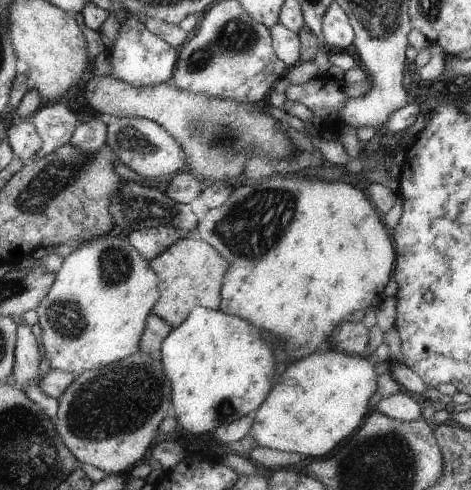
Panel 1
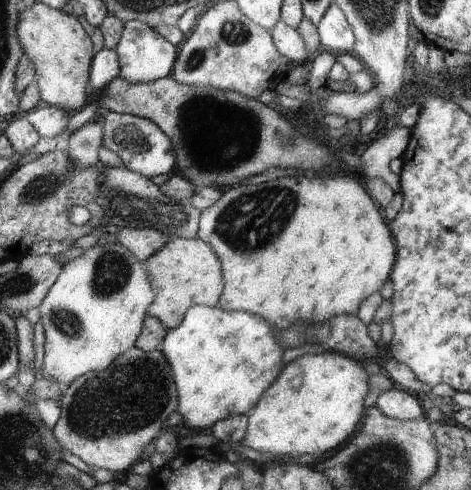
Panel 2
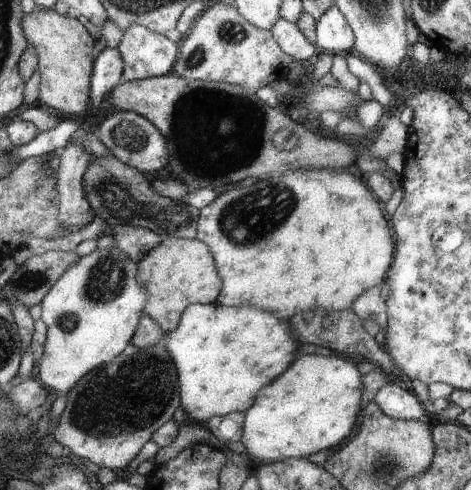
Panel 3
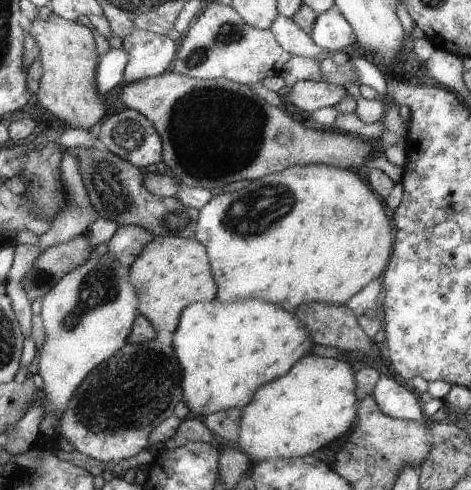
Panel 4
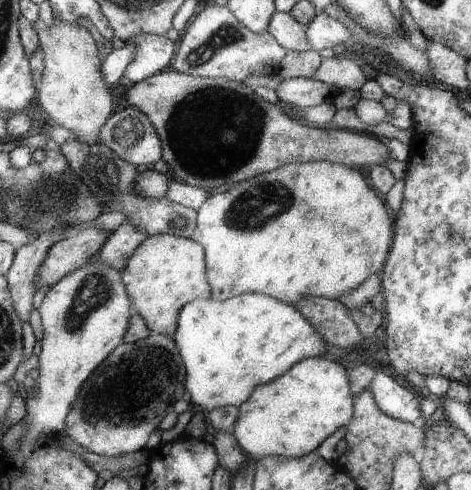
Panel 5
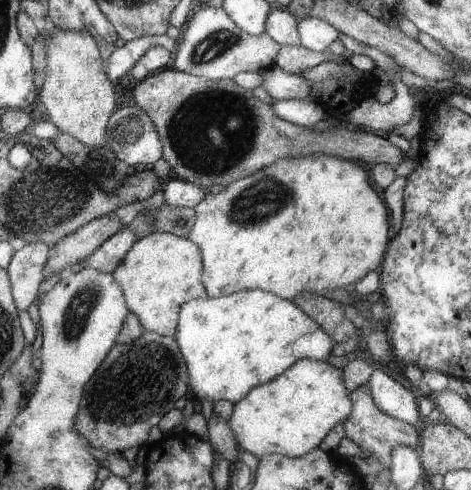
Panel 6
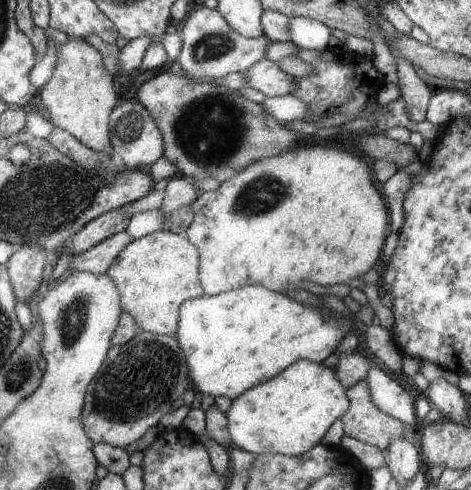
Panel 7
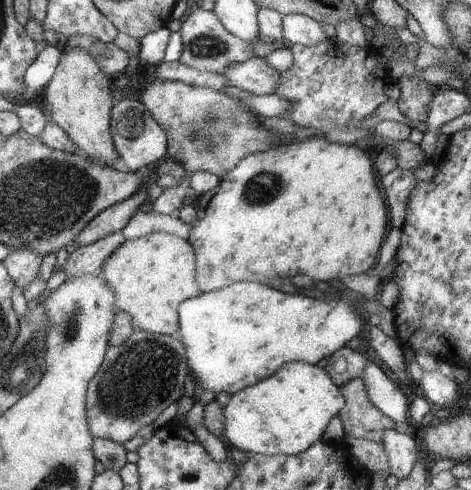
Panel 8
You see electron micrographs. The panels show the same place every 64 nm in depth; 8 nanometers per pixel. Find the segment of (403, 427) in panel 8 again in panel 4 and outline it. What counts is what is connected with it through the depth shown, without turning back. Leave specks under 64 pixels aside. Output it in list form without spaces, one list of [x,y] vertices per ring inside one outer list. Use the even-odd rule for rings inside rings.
[[[379,376],[375,380],[375,386],[371,388],[371,398],[377,402],[377,408],[385,412],[385,416],[395,418],[395,420],[405,420],[405,422],[429,422],[423,418],[421,404],[423,400],[417,400],[415,394],[399,384],[395,384],[387,376]]]

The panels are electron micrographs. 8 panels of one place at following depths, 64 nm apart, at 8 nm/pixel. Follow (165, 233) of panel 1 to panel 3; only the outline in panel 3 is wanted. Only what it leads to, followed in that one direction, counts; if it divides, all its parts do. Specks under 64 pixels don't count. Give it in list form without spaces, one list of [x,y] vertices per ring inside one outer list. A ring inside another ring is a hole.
[[[115,226],[111,230],[111,238],[115,248],[123,256],[127,256],[133,264],[141,260],[141,256],[161,240],[161,236],[143,228],[133,228],[133,226]]]

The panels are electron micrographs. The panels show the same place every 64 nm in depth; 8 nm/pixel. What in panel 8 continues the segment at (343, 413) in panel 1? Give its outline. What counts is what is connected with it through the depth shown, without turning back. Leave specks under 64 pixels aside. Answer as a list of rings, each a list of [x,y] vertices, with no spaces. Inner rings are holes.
[[[291,362],[283,364],[275,374],[269,378],[247,386],[239,390],[237,394],[229,396],[229,402],[223,406],[225,416],[225,428],[223,428],[223,442],[227,448],[237,448],[247,454],[263,454],[263,456],[297,456],[309,450],[309,446],[315,444],[315,440],[321,438],[327,422],[339,414],[339,410],[345,406],[345,396],[339,390],[337,384],[331,382],[329,374],[313,364],[305,362]]]

